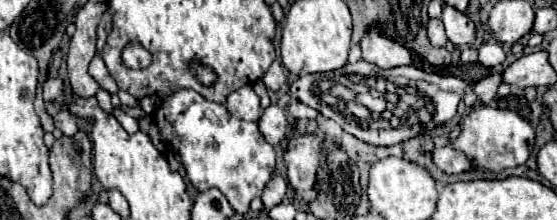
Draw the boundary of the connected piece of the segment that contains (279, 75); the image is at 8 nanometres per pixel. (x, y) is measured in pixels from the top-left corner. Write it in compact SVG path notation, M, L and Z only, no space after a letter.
M273 62L271 68L265 72L263 76L263 82L269 90L273 92L281 92L285 88L285 82L287 82L287 72L285 68L281 66L281 62Z

